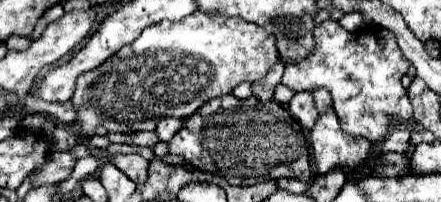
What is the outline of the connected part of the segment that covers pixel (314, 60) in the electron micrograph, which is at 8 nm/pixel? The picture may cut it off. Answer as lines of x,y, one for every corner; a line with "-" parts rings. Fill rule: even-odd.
325,20
315,28
313,36
317,50
313,50
301,64
285,68
283,84
287,88
327,88
333,96
333,110
339,116
341,128
351,136
363,136
371,142
379,142
389,134
389,120
411,120
413,108
407,90
401,84
409,60
405,60
389,30
377,28
377,32
347,32
339,22

